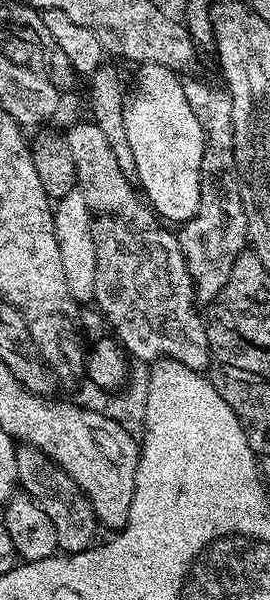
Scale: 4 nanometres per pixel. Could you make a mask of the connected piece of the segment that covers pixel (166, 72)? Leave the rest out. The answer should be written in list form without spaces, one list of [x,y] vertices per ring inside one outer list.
[[[143,63],[135,71],[138,72],[134,75],[134,88],[129,88],[124,105],[124,130],[128,133],[128,145],[132,145],[132,157],[136,157],[137,182],[141,194],[159,219],[170,225],[181,225],[195,215],[200,205],[206,133],[200,121],[196,121],[196,113],[192,113],[188,97],[184,97],[179,72],[155,63]]]

